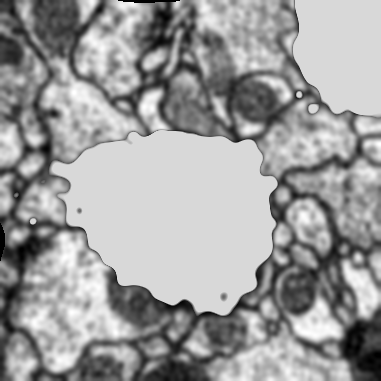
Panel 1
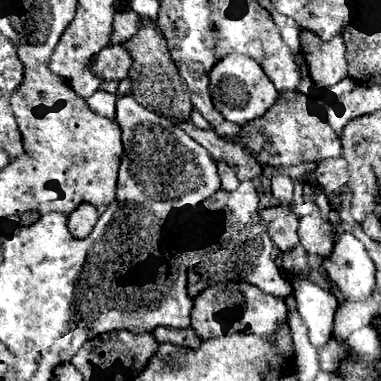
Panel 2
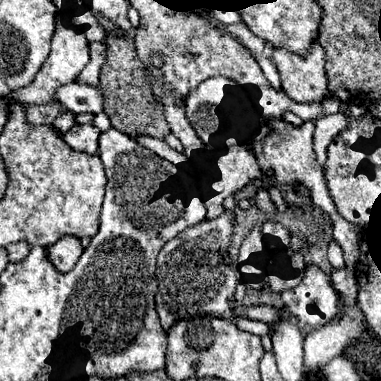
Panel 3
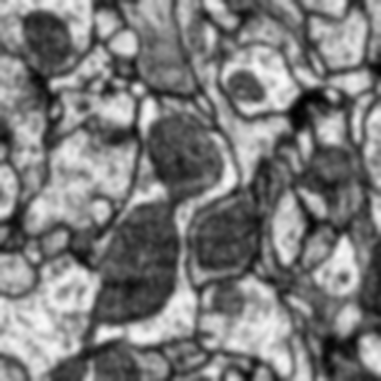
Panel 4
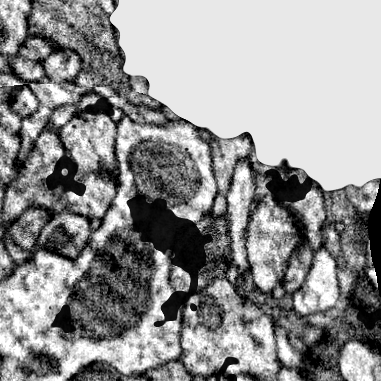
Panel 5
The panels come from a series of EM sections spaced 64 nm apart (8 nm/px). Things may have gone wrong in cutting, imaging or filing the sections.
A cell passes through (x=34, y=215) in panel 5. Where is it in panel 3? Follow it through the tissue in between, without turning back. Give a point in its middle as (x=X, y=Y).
(x=18, y=252)

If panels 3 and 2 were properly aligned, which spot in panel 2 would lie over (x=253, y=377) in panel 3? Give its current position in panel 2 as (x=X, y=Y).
(x=282, y=341)

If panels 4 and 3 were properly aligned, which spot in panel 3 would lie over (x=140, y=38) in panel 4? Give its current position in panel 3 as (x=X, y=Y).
(x=100, y=74)

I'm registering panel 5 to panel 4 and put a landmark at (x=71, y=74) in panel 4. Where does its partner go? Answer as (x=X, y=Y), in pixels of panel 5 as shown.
(x=12, y=63)

